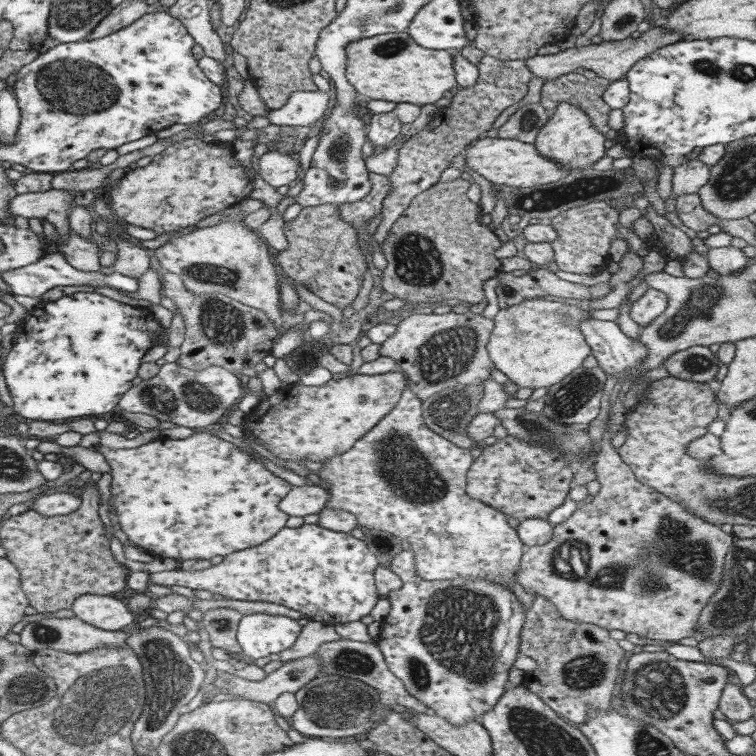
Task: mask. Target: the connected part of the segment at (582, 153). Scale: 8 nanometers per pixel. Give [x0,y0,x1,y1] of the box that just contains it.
[534,101,610,170]

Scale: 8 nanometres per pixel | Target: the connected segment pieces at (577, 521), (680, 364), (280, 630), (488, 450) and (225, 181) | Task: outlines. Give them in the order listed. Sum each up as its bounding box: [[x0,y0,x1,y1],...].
[[517,423,736,642],[664,346,721,384],[237,615,302,662],[467,436,574,520],[108,137,254,235]]

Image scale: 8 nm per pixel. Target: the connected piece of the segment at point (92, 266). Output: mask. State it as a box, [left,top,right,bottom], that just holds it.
[57,229,100,272]

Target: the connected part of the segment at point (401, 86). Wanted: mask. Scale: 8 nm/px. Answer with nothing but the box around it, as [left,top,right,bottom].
[346,30,459,107]

